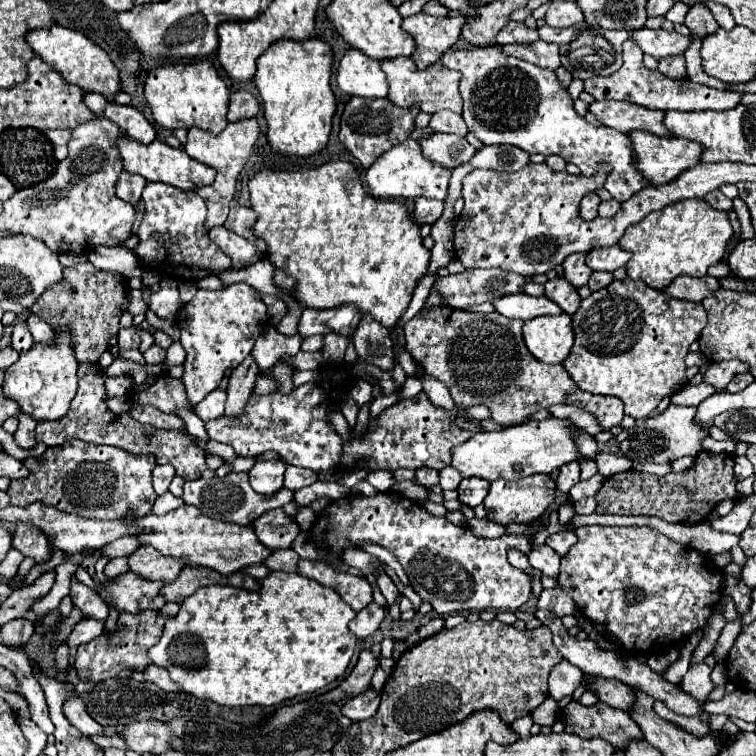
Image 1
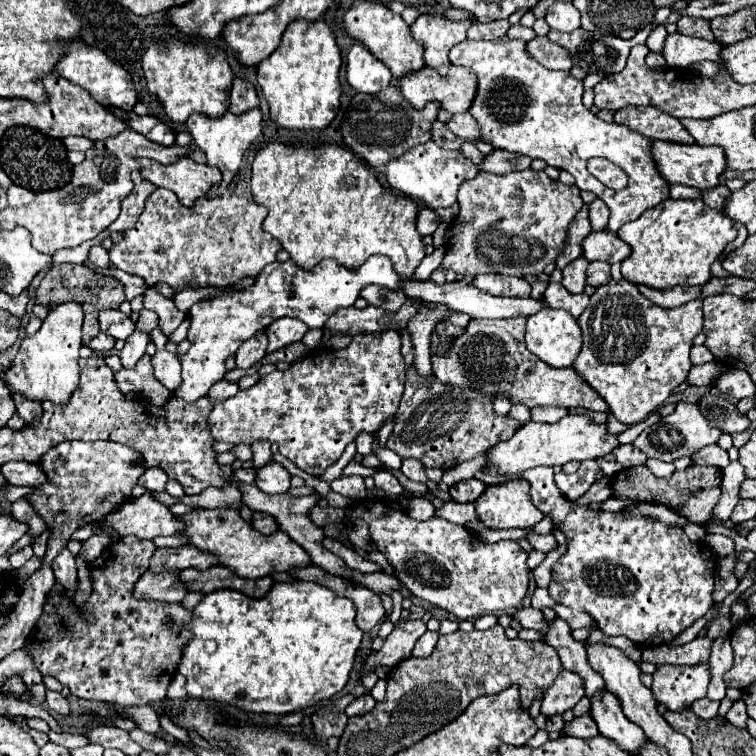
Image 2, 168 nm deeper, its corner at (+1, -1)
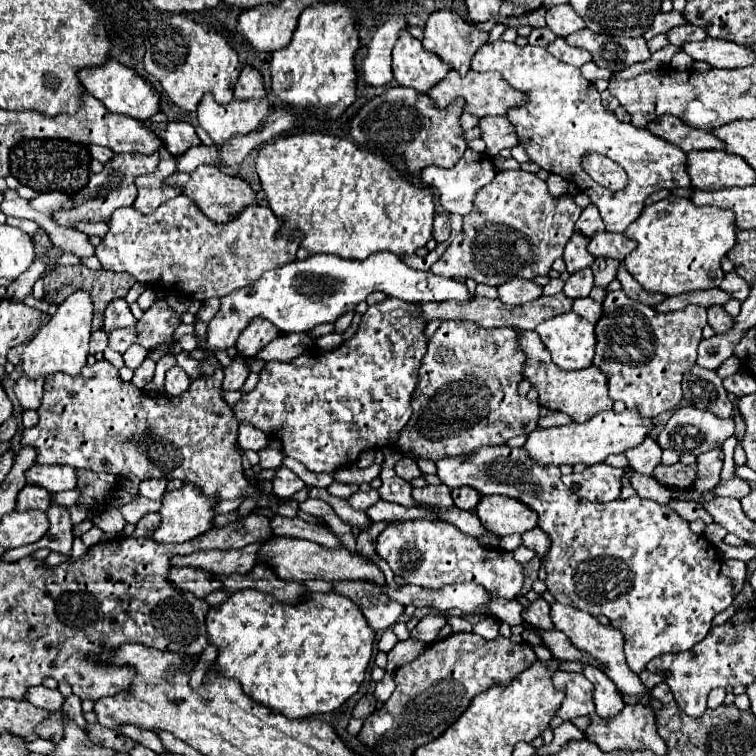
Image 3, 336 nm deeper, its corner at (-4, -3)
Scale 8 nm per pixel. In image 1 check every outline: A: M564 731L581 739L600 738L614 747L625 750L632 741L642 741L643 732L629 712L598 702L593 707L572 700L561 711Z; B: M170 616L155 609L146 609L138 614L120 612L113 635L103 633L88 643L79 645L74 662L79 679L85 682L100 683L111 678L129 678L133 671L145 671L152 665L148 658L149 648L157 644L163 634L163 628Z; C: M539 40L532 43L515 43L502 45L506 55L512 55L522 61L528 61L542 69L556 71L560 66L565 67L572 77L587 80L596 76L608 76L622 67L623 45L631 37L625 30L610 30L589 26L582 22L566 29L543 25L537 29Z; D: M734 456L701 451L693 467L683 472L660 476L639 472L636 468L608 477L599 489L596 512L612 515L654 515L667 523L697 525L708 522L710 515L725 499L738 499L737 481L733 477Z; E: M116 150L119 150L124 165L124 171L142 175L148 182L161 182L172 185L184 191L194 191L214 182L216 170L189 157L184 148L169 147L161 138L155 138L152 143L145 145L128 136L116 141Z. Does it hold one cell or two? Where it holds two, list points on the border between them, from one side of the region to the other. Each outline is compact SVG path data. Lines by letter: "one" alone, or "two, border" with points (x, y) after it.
A: one
B: one
C: two, border (539, 40), (553, 42), (558, 47), (561, 65)
D: one
E: one

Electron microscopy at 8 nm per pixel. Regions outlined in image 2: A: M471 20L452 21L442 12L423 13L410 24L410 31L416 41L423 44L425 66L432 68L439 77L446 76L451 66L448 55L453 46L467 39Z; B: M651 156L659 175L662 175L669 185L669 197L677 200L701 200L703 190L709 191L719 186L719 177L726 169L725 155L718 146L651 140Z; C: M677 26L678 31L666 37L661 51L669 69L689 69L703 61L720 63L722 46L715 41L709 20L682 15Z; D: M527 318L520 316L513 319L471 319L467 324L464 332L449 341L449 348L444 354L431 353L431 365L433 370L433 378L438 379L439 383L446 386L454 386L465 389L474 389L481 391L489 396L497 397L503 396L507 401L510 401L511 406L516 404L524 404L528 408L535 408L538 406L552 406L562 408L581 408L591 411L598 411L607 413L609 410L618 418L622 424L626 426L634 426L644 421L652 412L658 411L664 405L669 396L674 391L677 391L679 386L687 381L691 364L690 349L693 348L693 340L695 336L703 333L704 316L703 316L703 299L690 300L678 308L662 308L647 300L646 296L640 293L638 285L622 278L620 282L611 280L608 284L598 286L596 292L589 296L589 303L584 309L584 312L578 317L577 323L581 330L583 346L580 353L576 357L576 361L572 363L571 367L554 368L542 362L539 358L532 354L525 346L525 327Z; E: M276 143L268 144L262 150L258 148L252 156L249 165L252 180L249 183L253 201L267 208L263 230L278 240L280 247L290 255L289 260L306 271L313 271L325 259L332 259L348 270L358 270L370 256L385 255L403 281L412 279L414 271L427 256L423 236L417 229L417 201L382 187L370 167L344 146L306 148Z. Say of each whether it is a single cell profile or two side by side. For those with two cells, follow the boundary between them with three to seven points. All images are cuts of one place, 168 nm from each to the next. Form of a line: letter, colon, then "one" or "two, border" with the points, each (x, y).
A: one
B: two, border (669, 186), (672, 183), (682, 183), (696, 187), (701, 191)
C: two, border (677, 32), (696, 37), (714, 41)
D: two, border (571, 366), (573, 371), (603, 399), (610, 409)
E: one

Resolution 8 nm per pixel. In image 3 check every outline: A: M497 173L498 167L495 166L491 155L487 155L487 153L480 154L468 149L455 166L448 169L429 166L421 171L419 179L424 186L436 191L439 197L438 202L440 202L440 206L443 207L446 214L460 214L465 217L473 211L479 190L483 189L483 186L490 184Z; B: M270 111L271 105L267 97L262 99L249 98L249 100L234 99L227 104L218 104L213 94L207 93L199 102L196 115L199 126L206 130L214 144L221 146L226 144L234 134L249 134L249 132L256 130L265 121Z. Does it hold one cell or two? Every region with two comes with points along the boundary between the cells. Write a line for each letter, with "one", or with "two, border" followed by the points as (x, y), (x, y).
A: one
B: one

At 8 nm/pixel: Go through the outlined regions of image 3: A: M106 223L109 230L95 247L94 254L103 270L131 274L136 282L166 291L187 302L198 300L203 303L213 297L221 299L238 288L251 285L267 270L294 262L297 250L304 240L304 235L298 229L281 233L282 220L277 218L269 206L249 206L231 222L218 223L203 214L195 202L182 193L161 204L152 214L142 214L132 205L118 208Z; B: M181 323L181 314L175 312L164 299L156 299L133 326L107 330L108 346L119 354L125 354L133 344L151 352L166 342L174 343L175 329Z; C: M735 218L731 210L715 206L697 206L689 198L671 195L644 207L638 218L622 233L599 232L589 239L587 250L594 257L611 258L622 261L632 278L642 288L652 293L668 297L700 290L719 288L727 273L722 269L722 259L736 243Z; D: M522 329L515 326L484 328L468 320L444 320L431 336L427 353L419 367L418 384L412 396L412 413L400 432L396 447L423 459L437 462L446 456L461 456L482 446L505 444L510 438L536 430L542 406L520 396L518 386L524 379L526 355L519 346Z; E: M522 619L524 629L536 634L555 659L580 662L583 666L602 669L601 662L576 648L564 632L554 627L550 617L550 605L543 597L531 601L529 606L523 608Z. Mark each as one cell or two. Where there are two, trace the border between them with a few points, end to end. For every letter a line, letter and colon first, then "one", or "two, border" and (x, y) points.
A: one
B: one
C: two, border (622, 232), (635, 243), (635, 247), (622, 261)
D: one
E: two, border (524, 622), (526, 621), (543, 629), (553, 627)

